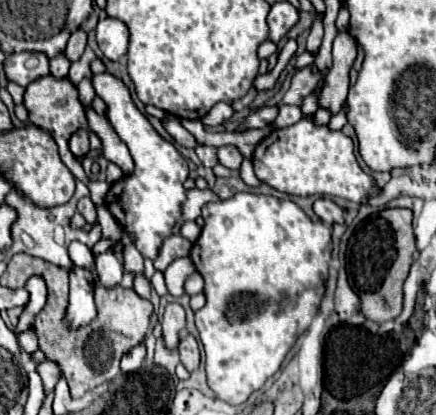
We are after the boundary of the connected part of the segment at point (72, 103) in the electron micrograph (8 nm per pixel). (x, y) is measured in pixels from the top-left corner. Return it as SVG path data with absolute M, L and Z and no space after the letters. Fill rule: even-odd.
M46 75L46 77L40 77L36 79L34 83L30 83L26 87L26 93L24 93L24 105L30 113L30 121L34 121L34 125L42 125L42 129L46 129L54 141L58 143L58 149L60 149L60 157L62 161L68 165L68 169L72 171L72 175L80 181L88 181L82 165L76 161L76 157L70 153L68 149L68 139L74 131L78 129L86 129L88 123L86 123L86 115L84 115L84 107L78 99L78 87L68 79L56 79L52 75Z

